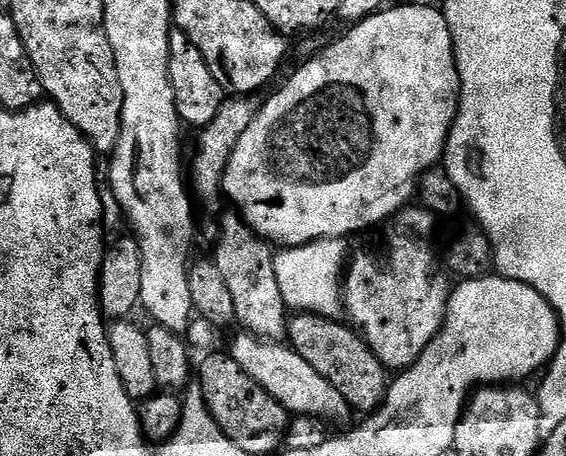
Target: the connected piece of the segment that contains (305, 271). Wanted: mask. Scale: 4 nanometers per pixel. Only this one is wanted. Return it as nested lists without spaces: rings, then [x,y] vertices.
[[[317,239],[313,243],[304,243],[302,247],[281,249],[273,256],[275,278],[279,281],[279,293],[283,293],[286,308],[297,313],[337,317],[343,311],[343,272],[347,267],[345,239]]]

